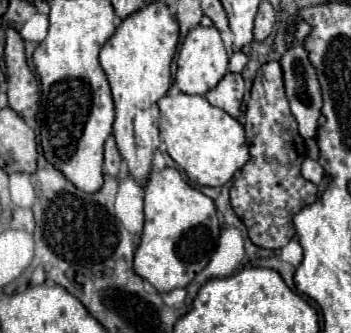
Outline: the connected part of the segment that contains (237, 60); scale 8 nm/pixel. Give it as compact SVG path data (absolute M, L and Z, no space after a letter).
M234 51L230 57L230 71L232 73L240 73L248 63L248 57L242 51Z

